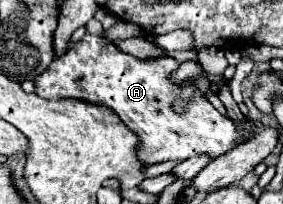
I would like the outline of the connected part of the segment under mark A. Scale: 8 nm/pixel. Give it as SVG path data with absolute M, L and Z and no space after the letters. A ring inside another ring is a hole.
M85 34L63 56L55 58L49 68L35 80L35 94L45 100L75 98L115 110L121 122L139 136L137 160L143 166L169 160L181 162L201 154L217 158L243 144L245 138L237 134L235 124L229 118L221 116L199 92L189 102L185 114L177 114L171 110L171 102L181 86L169 84L167 78L177 66L179 64L173 58L133 58L129 54L123 54L107 38Z

